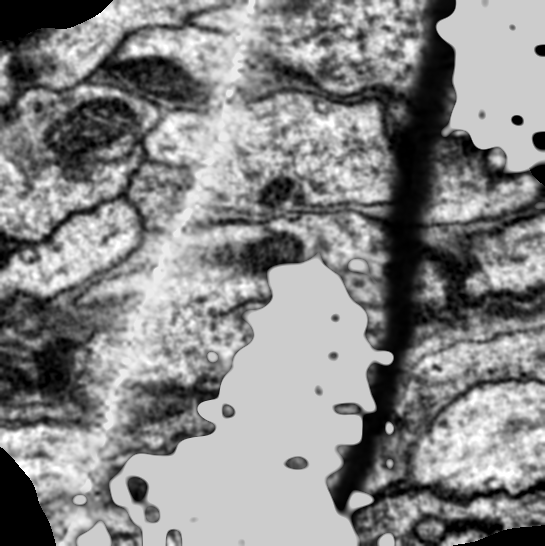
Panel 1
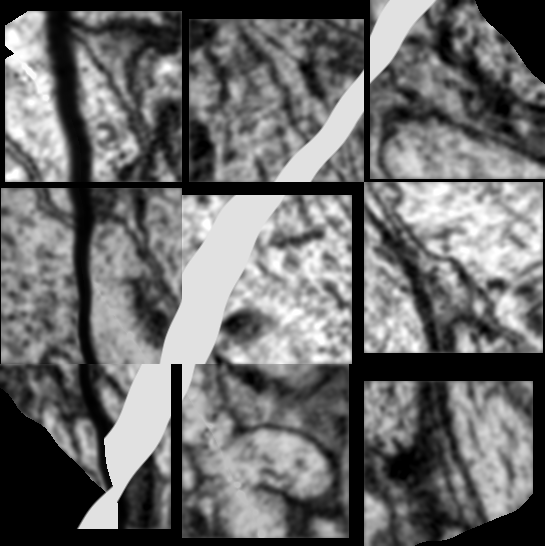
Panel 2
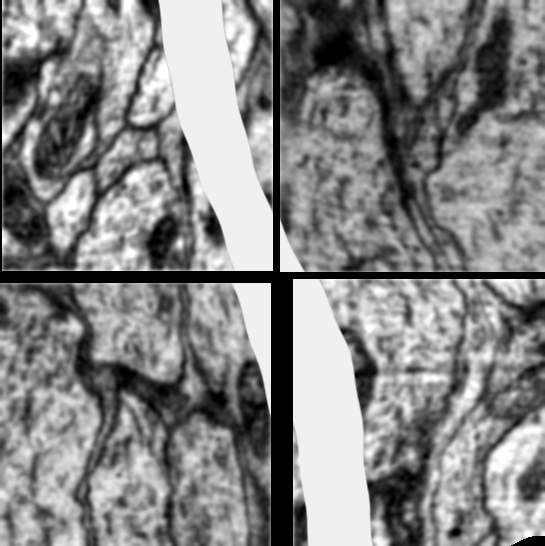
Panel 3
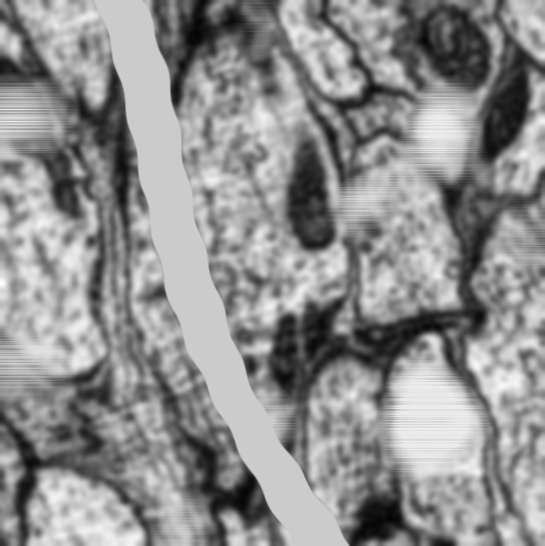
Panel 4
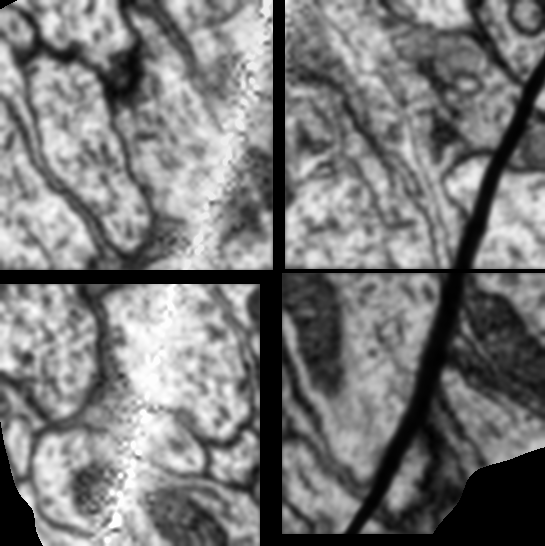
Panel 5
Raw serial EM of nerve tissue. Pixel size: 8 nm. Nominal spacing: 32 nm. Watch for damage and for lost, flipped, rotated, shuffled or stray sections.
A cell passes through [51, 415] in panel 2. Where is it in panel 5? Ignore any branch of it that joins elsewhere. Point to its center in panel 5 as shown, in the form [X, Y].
[16, 438]

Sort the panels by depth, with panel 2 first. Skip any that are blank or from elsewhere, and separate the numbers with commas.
2, 3, 1, 4, 5

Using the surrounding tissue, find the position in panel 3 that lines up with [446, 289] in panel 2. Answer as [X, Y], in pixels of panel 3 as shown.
[419, 143]

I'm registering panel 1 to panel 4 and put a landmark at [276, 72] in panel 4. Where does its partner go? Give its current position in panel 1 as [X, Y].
[102, 303]

